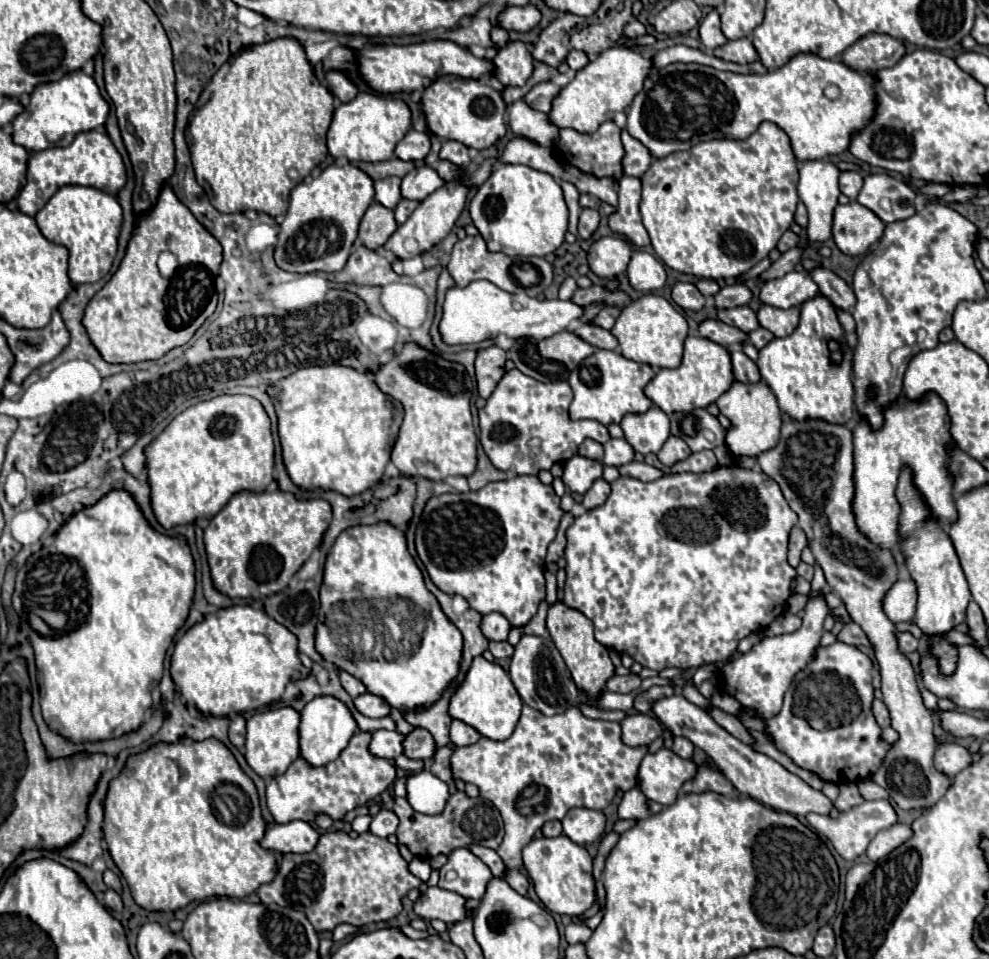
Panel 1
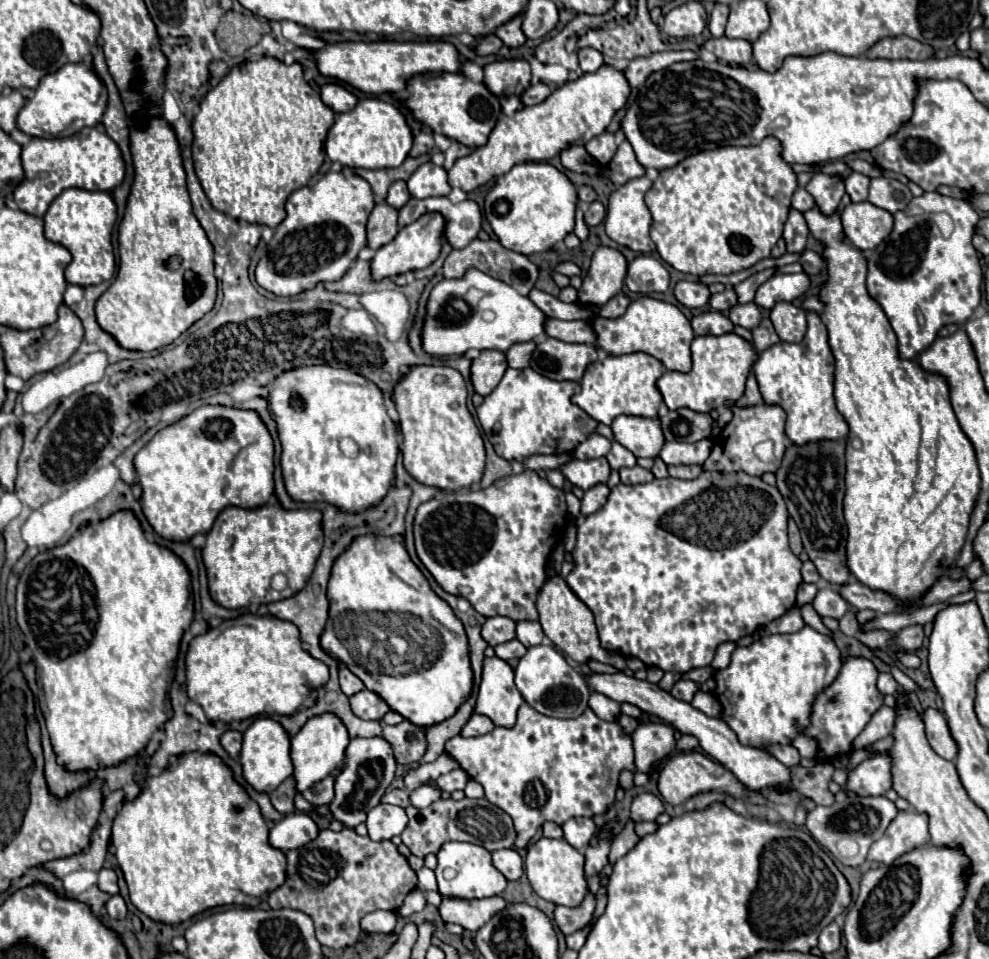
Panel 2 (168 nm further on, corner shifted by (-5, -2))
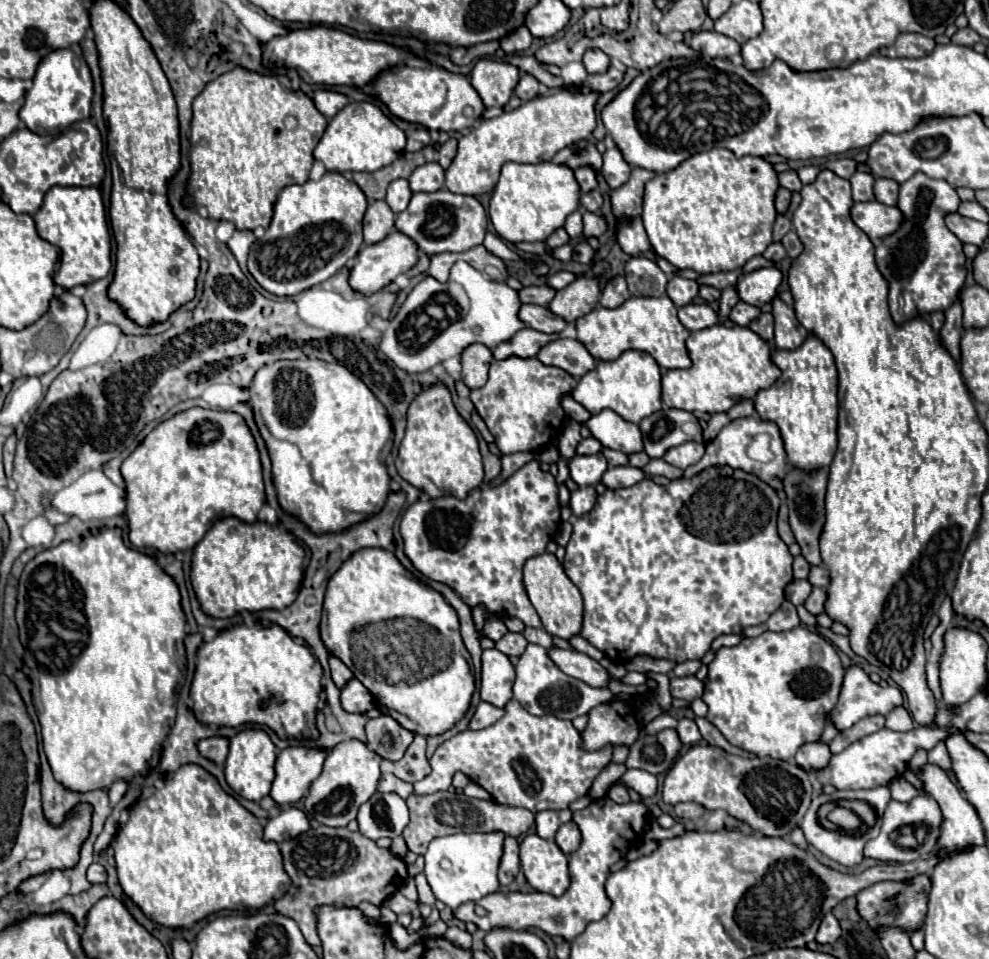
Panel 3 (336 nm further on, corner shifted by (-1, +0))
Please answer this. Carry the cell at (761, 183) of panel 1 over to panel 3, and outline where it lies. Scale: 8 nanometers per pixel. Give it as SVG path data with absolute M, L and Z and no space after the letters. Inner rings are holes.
M726 148L698 152L684 160L678 168L656 174L644 190L644 228L656 254L676 268L690 268L700 274L730 272L742 268L752 256L758 256L772 242L772 226L776 220L774 198L780 188L778 172L760 156L736 158Z

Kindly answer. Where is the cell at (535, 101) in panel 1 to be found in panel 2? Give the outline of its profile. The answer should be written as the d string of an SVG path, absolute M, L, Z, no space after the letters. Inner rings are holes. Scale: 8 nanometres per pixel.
M538 82L538 84L532 84L530 88L524 90L524 94L522 94L522 104L524 104L524 106L534 106L534 104L540 104L542 100L546 100L548 96L550 96L550 88L548 88L546 84Z

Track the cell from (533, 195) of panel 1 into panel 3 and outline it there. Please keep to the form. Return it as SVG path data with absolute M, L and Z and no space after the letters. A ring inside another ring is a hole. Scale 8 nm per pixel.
M506 162L498 184L492 190L488 214L500 238L506 242L538 242L546 240L554 230L562 228L566 216L578 208L580 188L574 172L568 166L540 162L540 164L516 164Z

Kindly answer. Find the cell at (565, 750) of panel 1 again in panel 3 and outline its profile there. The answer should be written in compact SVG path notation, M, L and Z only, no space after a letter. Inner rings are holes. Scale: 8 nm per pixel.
M510 700L506 714L484 730L464 730L442 742L430 758L432 774L414 784L414 794L426 796L448 790L454 772L464 772L482 786L492 800L522 806L530 812L564 810L574 800L586 796L596 776L610 764L614 746L588 752L582 748L582 734L570 720L552 716L532 716L520 702Z

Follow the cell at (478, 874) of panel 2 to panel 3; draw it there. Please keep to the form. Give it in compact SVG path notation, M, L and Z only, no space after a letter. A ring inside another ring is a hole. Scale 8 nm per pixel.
M452 834L434 838L428 846L428 852L424 854L426 858L424 874L434 896L446 906L456 908L464 902L480 900L482 896L496 892L500 886L496 872L502 854L502 842L504 834Z

